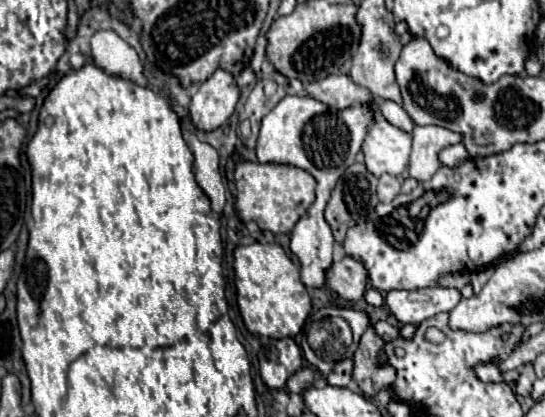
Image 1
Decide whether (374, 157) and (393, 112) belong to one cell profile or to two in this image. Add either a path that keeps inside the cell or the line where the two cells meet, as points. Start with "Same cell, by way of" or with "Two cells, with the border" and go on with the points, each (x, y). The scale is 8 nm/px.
Two cells, with the border (384, 119), (387, 119), (393, 126), (400, 128), (401, 130), (403, 130), (403, 132), (408, 132), (409, 134), (412, 134)

